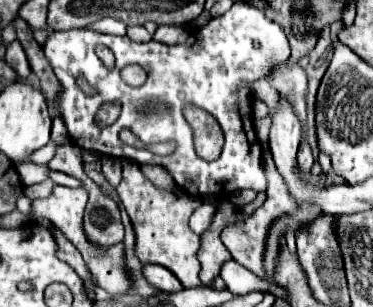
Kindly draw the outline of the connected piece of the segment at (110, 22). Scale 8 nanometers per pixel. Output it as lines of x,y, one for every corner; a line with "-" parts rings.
105,18
101,22
95,22
89,28
99,30
99,32
107,32
107,34
121,34
121,36
127,34
127,24
121,24
119,20
113,20
113,18

